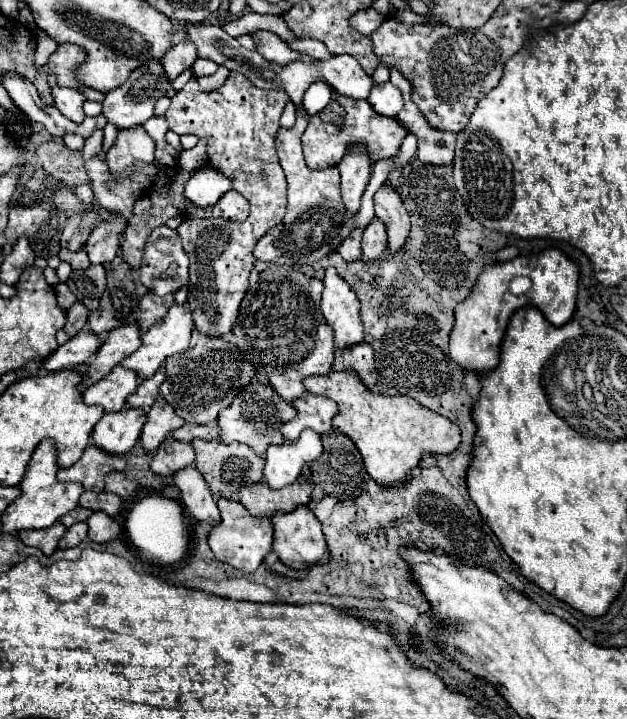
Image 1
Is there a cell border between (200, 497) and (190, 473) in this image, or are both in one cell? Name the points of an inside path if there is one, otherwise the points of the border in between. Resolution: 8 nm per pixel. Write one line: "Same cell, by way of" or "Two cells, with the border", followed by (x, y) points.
Same cell, by way of (196, 485)

